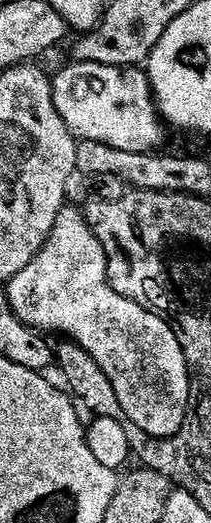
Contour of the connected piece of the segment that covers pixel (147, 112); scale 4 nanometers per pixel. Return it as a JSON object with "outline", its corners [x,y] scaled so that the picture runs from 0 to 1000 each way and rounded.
{"outline":[[[365,115],[336,117],[336,126],[313,126],[270,143],[246,149],[246,184],[265,199],[265,214],[284,214],[284,222],[303,229],[303,237],[322,237],[322,245],[351,250],[351,262],[374,268],[455,268],[474,275],[512,275],[531,283],[569,283],[569,291],[749,291],[773,285],[768,270],[796,254],[791,243],[777,239],[754,214],[749,199],[730,191],[730,178],[711,166],[711,147],[692,143],[687,132],[673,130],[602,130],[588,126],[498,126],[493,122],[455,122],[450,119],[379,119]]]}

